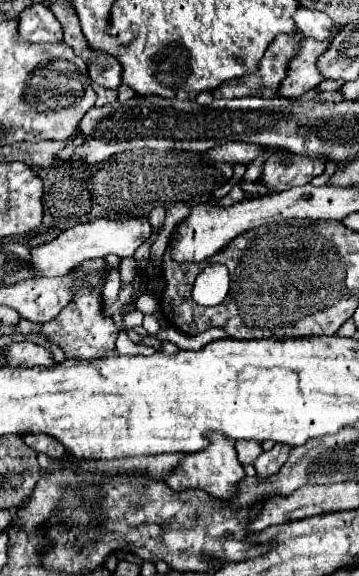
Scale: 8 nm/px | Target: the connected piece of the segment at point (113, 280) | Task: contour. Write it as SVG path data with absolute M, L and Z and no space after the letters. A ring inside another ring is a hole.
M113 266L109 269L107 281L102 289L102 299L104 308L110 308L118 299L121 288L119 266Z

